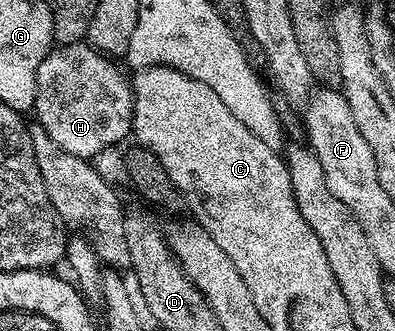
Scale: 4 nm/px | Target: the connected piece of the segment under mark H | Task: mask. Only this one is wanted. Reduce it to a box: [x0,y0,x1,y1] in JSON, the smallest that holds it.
[35,41,132,159]

